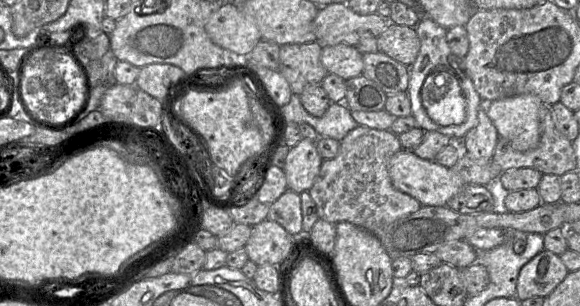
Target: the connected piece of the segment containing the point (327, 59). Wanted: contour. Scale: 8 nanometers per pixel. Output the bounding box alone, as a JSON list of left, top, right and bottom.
[321,45,363,80]

